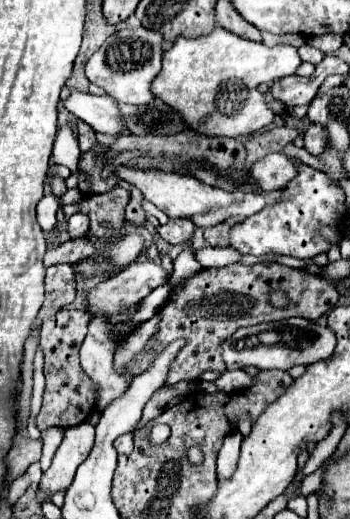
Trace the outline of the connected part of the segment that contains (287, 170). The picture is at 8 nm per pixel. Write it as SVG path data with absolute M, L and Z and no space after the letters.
M270 153L250 165L250 177L256 183L256 193L270 193L286 187L296 177L296 165L284 153Z

